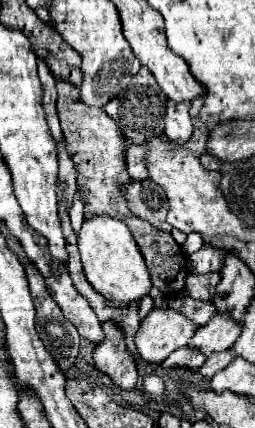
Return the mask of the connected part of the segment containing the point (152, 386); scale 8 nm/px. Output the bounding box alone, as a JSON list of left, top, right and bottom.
[143,376,165,399]

